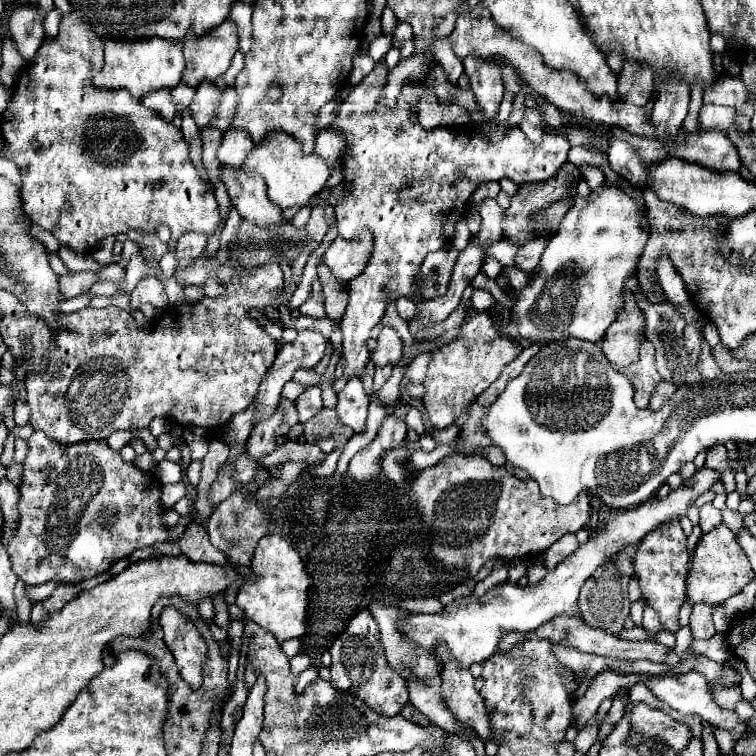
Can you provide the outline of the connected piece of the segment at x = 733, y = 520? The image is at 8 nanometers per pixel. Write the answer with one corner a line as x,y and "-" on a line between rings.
724,510
722,512
722,516
724,516
724,524
732,530
732,532
738,532
738,530
742,530
744,526
742,526
742,516
738,514
738,512
732,512
732,510

